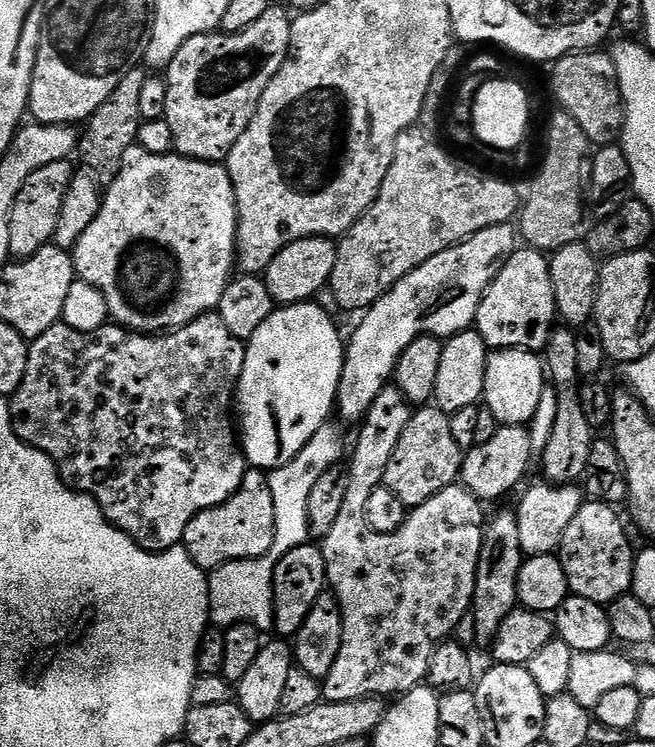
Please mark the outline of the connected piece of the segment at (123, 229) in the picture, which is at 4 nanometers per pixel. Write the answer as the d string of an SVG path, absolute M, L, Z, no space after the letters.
M133 146L130 150L126 150L118 174L110 181L103 193L98 218L94 218L94 222L90 222L86 234L82 234L82 238L78 238L75 248L71 249L76 275L103 294L109 317L121 328L145 334L163 334L173 328L181 328L183 324L188 324L191 320L196 320L197 317L211 313L220 307L220 299L229 280L233 279L234 265L237 263L236 217L234 186L230 182L230 174L223 163L189 160L188 157L179 154L166 156L150 154L150 150L142 150L139 146Z

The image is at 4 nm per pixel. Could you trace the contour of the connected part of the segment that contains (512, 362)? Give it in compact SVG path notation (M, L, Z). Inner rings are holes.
M497 348L488 357L483 407L497 421L497 425L531 424L546 386L545 361L527 348Z

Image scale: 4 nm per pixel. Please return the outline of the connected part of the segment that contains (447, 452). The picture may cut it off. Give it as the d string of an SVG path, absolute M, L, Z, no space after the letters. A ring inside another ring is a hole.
M420 406L413 411L394 454L388 456L383 487L394 490L402 498L405 508L415 510L424 503L435 501L442 490L453 487L460 480L460 467L464 465L464 452L454 442L450 430L449 413L435 406Z

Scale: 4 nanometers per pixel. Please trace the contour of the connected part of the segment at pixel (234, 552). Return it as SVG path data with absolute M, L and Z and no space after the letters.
M245 471L238 490L226 502L199 512L186 526L182 547L202 569L215 570L231 560L253 560L274 546L274 494L270 494L268 472Z

